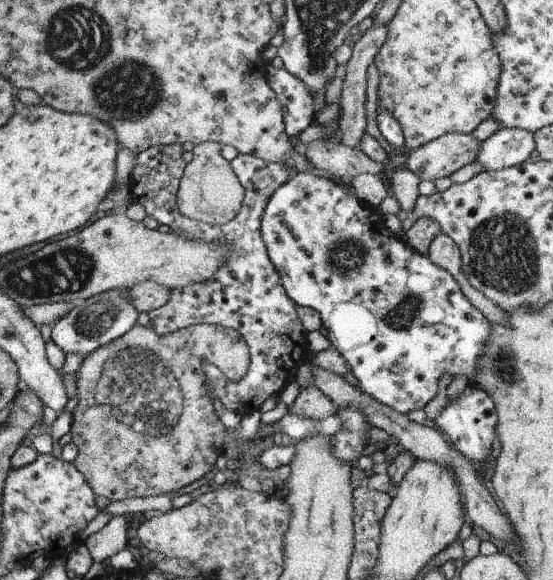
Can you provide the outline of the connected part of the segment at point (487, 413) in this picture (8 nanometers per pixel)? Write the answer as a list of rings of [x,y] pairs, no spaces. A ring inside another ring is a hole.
[[[467,386],[455,400],[447,403],[440,410],[439,415],[430,423],[445,436],[447,443],[451,445],[461,456],[464,456],[477,467],[483,459],[489,457],[491,443],[493,441],[498,416],[494,404],[487,392],[478,387]]]

